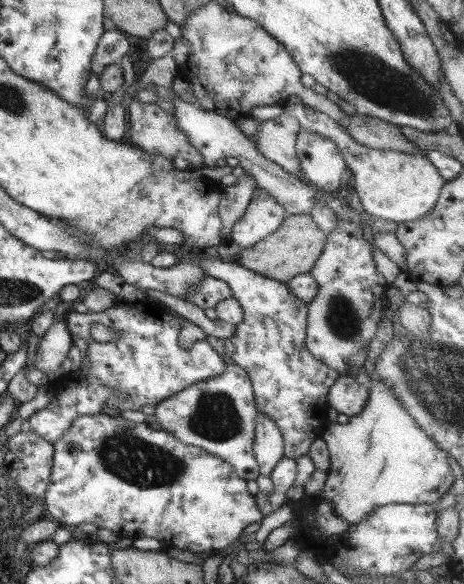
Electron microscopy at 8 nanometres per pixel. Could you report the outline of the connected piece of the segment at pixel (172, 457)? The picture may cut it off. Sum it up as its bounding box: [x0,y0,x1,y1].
[45,413,263,554]

